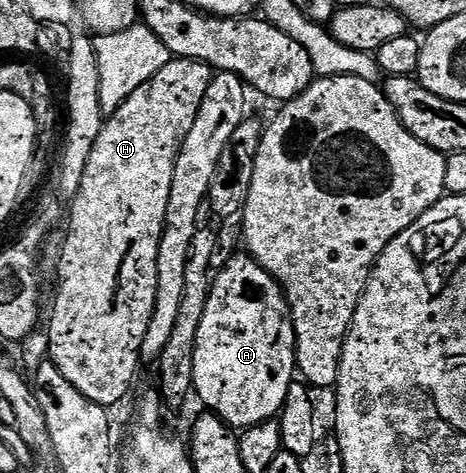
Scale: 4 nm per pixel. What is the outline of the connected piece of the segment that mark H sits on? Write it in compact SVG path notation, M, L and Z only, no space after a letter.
M172 59L153 75L115 113L110 114L103 122L101 135L97 135L97 143L93 143L93 151L89 155L89 163L85 163L85 175L81 175L81 187L70 198L71 201L71 226L67 229L67 238L63 241L63 254L59 257L59 290L55 293L55 306L51 309L51 322L45 326L49 339L49 359L93 403L104 407L112 407L118 401L127 397L131 384L135 381L135 372L141 366L141 343L145 343L145 331L149 331L149 319L153 319L153 307L157 299L157 251L161 247L161 235L165 227L165 215L169 207L169 191L173 187L173 167L183 146L185 135L189 135L189 127L193 127L193 119L197 119L197 111L201 111L201 99L205 99L205 91L209 87L213 76L210 65L200 61L184 61Z

